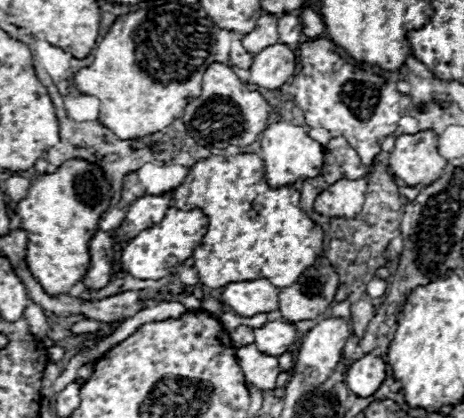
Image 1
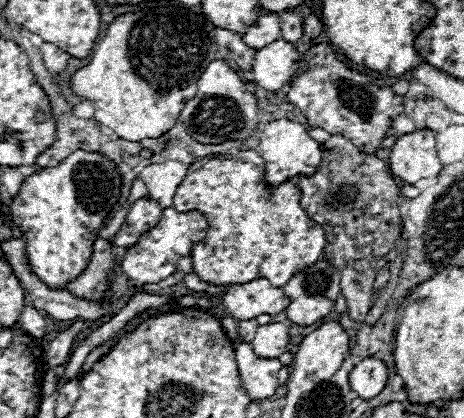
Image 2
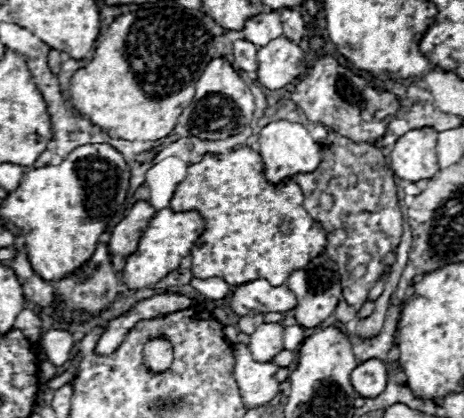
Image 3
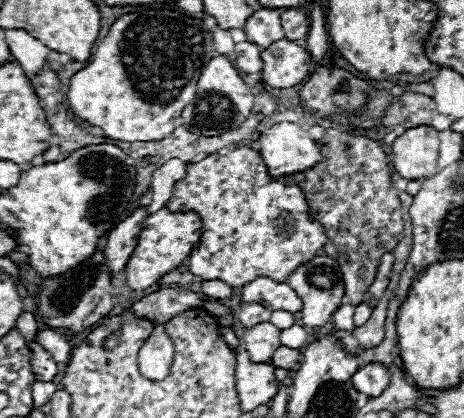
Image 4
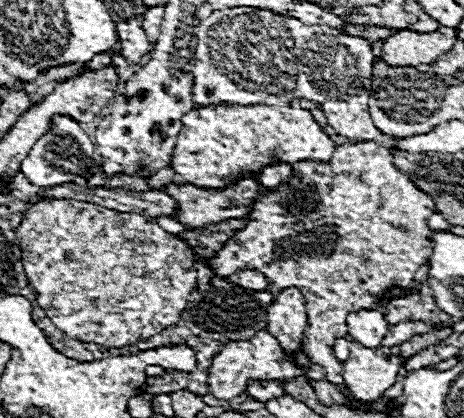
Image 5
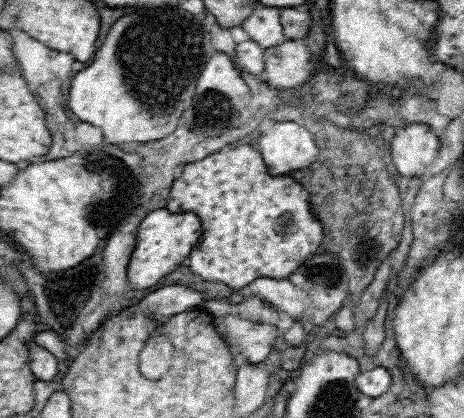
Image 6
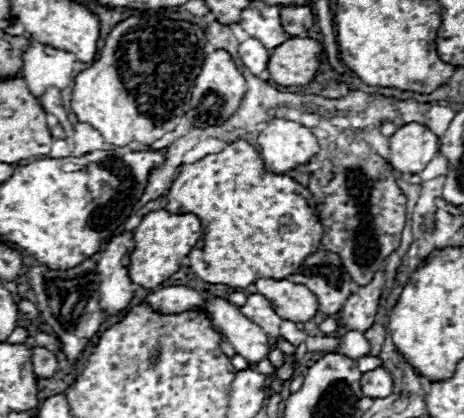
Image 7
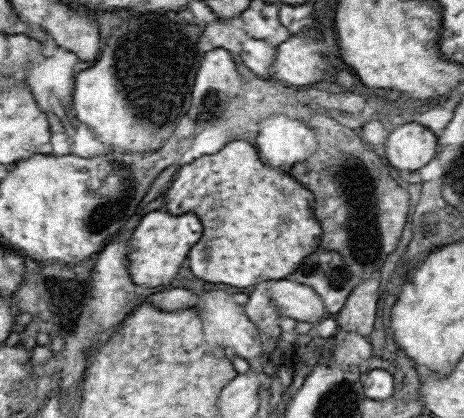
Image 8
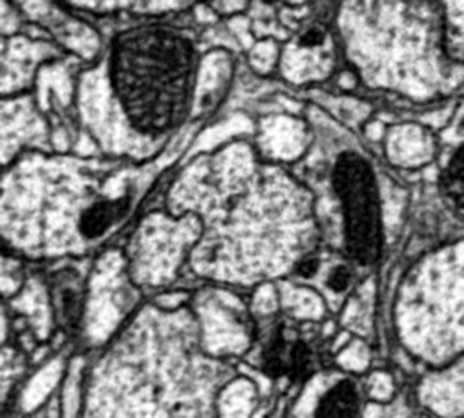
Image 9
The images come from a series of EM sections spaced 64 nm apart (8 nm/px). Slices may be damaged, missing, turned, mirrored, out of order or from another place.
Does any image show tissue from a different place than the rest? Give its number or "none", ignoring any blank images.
5

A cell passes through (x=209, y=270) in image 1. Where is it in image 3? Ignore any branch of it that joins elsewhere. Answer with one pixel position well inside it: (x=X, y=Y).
(x=253, y=230)

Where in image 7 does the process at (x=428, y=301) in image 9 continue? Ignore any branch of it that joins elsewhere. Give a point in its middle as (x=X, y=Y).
(x=456, y=307)

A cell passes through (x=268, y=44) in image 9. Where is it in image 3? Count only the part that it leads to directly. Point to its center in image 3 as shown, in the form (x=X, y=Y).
(x=246, y=55)

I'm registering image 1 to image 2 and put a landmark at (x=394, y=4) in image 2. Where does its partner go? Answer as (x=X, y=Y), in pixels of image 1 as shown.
(x=394, y=4)

